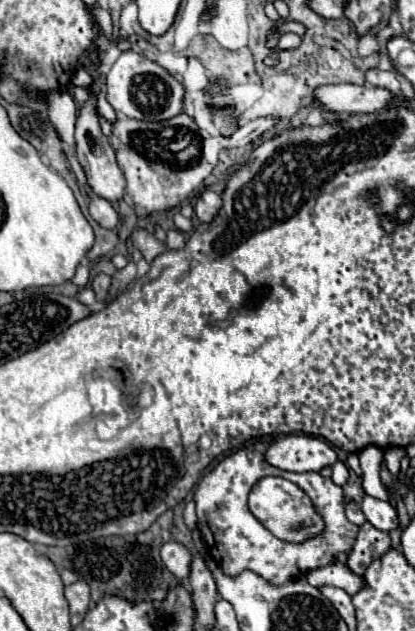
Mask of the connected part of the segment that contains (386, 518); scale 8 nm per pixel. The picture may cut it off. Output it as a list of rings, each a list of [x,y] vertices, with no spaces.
[[[365,495],[363,503],[361,503],[361,511],[365,513],[367,521],[381,531],[391,531],[399,525],[397,511],[389,501],[381,501],[371,495]]]

